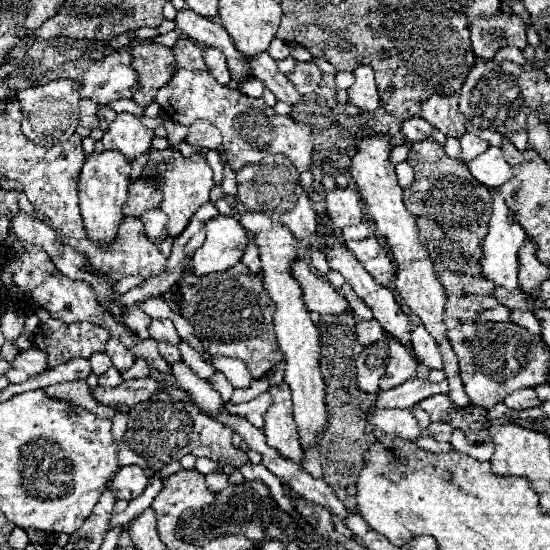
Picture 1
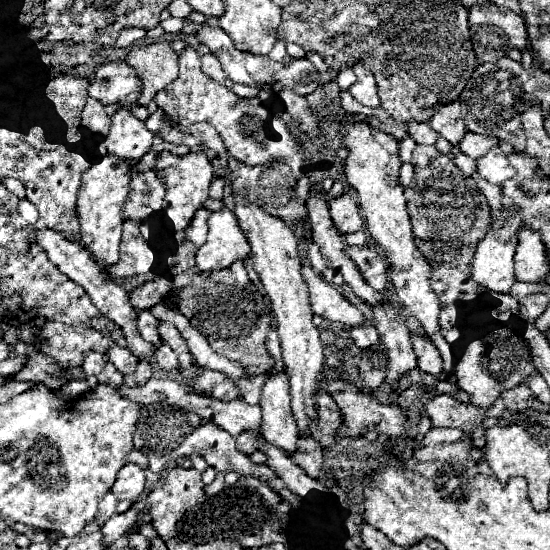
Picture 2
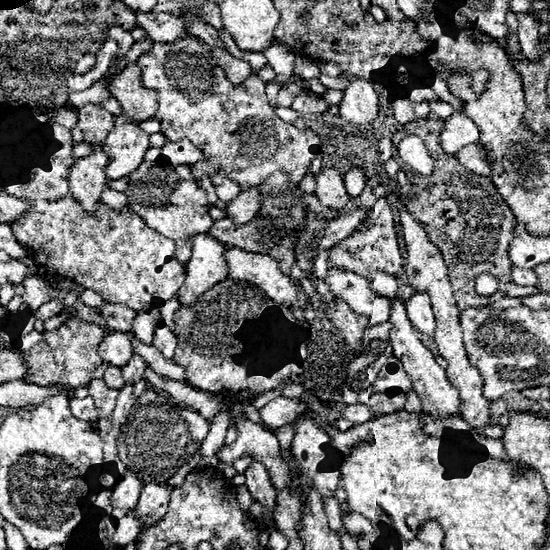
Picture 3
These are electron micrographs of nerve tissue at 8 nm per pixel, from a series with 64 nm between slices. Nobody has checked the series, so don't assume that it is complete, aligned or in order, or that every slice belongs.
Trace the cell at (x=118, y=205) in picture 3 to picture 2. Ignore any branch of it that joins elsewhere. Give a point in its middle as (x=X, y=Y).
(x=227, y=308)

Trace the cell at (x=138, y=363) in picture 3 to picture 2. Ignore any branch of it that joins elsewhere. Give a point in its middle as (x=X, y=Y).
(x=143, y=372)

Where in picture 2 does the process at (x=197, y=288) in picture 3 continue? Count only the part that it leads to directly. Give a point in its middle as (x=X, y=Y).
(x=226, y=244)

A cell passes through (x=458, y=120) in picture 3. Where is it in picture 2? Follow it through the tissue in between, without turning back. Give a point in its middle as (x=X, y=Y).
(x=476, y=146)

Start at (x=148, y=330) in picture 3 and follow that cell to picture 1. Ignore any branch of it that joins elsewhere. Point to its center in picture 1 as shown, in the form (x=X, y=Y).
(x=161, y=329)

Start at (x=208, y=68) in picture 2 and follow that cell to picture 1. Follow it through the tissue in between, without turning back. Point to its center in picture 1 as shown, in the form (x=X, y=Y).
(x=216, y=62)

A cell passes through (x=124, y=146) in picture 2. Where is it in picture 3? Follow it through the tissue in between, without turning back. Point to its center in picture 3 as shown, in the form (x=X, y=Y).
(x=127, y=146)

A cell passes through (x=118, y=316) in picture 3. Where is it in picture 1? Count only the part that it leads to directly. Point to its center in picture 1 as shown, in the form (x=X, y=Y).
(x=135, y=319)

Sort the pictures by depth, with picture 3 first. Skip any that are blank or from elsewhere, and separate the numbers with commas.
3, 1, 2

